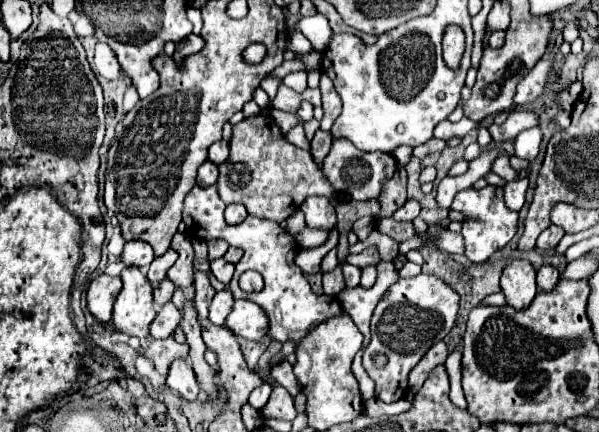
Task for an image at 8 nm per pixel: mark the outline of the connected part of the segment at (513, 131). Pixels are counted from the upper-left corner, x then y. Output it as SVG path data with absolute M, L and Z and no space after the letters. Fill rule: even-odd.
M513 110L509 114L509 118L505 120L505 124L497 126L497 124L491 124L489 126L489 132L493 136L493 140L501 142L501 140L509 140L509 138L515 138L519 132L527 130L527 128L533 128L539 124L539 114L535 112L521 112L521 110Z

